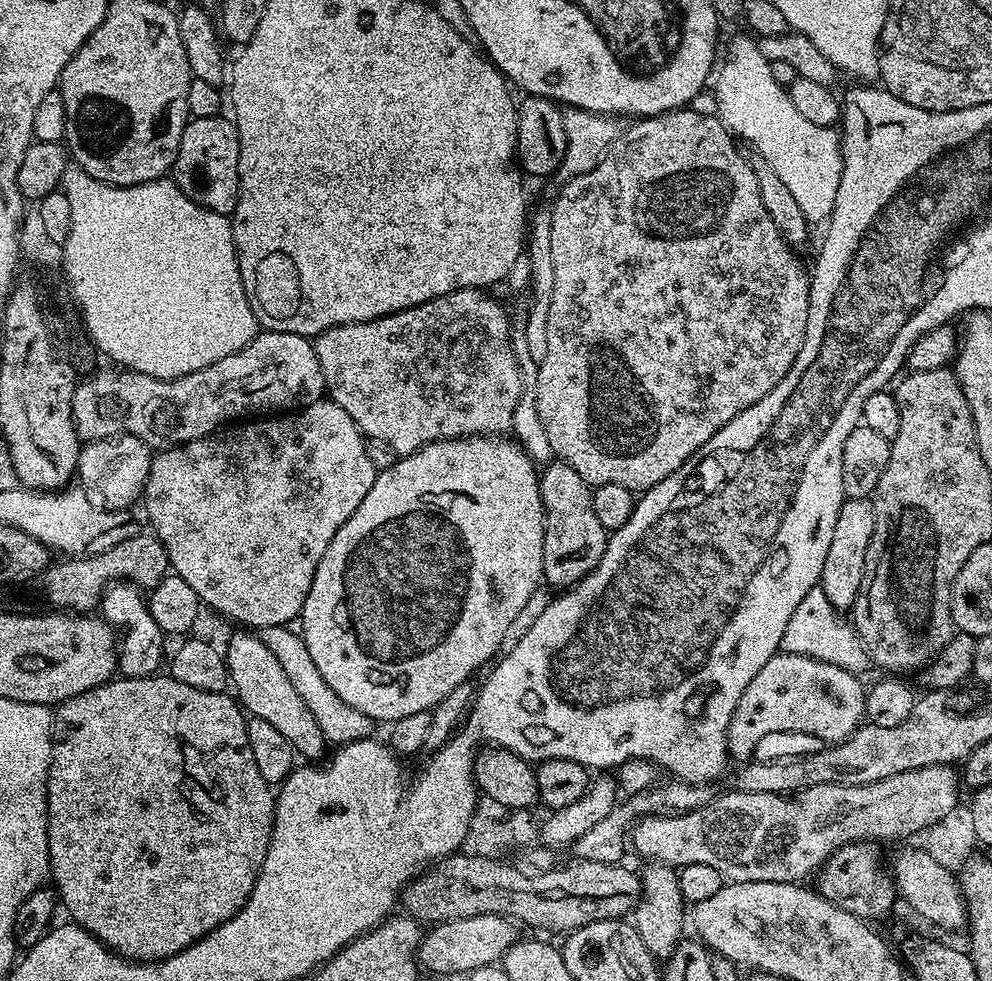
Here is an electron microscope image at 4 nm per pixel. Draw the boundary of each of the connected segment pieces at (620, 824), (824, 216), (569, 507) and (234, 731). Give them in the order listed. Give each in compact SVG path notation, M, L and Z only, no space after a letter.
M668 782L661 788L652 786L645 792L636 795L629 795L623 802L617 803L612 813L602 819L597 825L591 827L578 838L574 845L575 855L582 860L593 860L594 862L606 862L607 864L621 863L625 858L624 844L626 848L626 837L630 829L641 818L646 816L677 816L683 812L689 812L700 808L706 803L705 789L699 784L685 784L683 782Z
M758 46L752 48L732 48L728 53L723 53L722 59L719 61L718 67L714 72L714 84L716 80L716 108L714 108L715 115L720 117L721 122L724 123L725 128L732 133L733 137L739 138L747 147L758 150L758 154L762 154L762 158L766 158L766 162L770 162L770 166L774 166L774 170L782 178L782 182L790 190L791 196L798 201L798 206L802 210L802 214L808 221L820 222L827 221L834 210L834 198L838 198L838 186L842 182L842 166L844 165L844 153L840 150L840 132L835 127L823 128L814 122L810 122L807 118L802 118L802 114L798 114L798 110L794 110L794 102L788 96L785 85L780 85L776 81L773 65L762 54L762 50Z
M559 458L553 461L539 473L544 507L543 583L555 590L567 590L596 569L608 545L610 532L598 522L592 505L593 489L580 477L578 470Z
M153 674L151 676L126 676L113 678L107 684L100 684L96 688L86 690L74 698L65 700L54 712L52 726L53 742L52 757L48 763L48 866L50 869L50 880L58 893L58 900L61 905L68 907L71 923L87 930L91 936L98 938L104 943L104 947L115 952L116 955L126 960L137 962L155 962L168 960L174 954L186 950L196 940L201 940L208 932L213 932L219 924L225 924L229 918L250 898L254 890L254 882L257 874L260 873L262 862L268 853L270 838L272 837L272 823L276 817L276 796L273 785L262 778L258 765L254 762L254 754L250 750L250 738L248 737L248 720L242 711L241 705L228 692L207 692L206 690L194 690L194 686L186 686L186 682L178 682L171 674Z

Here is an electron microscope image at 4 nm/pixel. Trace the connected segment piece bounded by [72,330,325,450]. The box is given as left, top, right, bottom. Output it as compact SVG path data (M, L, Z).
M260 330L242 350L222 358L222 362L214 362L182 378L159 380L131 370L96 372L89 380L81 379L72 394L72 420L76 423L76 432L84 442L121 433L134 435L152 450L163 450L210 436L229 422L240 422L261 414L276 414L281 410L305 408L325 395L322 366L318 366L312 346L313 341L307 336Z

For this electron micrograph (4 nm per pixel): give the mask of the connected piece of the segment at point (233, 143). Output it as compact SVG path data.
M223 115L189 119L170 176L184 191L186 198L198 202L198 206L206 206L206 210L228 216L236 209L236 200L240 196L240 139L235 123L224 119Z

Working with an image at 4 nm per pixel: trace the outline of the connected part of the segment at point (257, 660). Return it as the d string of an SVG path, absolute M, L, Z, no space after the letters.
M248 630L236 631L240 632L234 633L229 638L228 648L226 647L228 679L234 689L235 699L252 716L263 718L264 721L270 722L270 726L275 726L282 734L282 738L290 741L293 749L299 755L301 752L308 759L305 761L319 761L325 755L324 735L322 730L318 730L318 722L314 722L314 714L310 714L306 702L302 702L298 690L294 690L290 678L286 678L286 670L282 670L278 658L274 658L274 654L270 654L268 647L260 641L259 635Z

